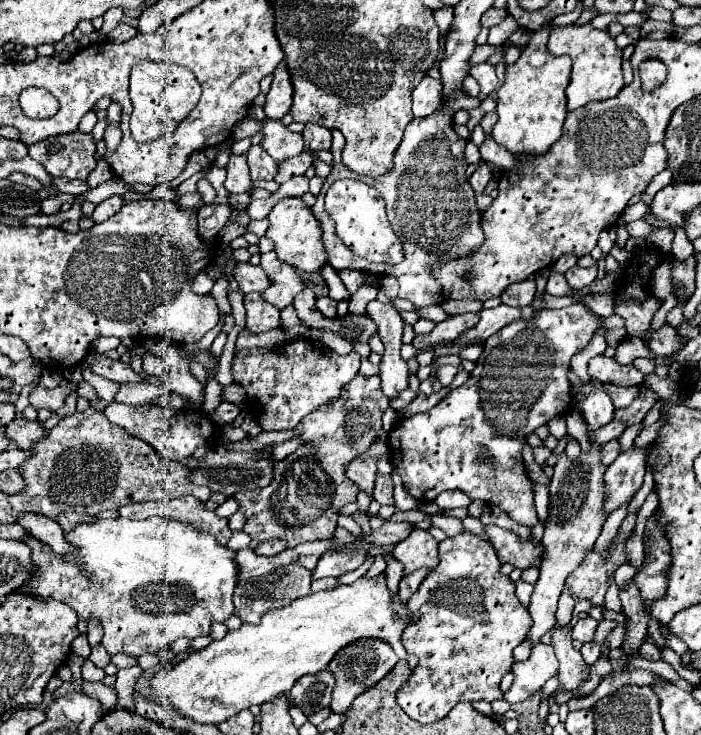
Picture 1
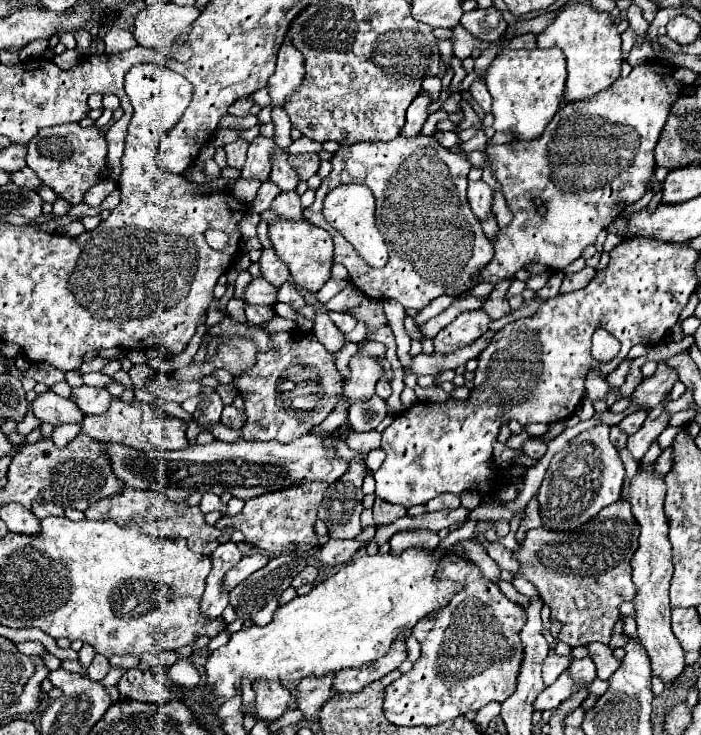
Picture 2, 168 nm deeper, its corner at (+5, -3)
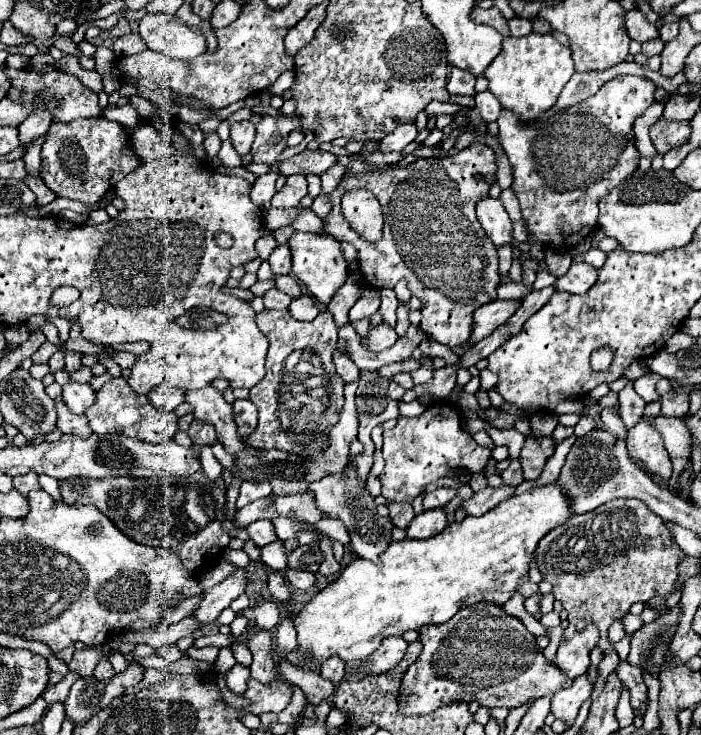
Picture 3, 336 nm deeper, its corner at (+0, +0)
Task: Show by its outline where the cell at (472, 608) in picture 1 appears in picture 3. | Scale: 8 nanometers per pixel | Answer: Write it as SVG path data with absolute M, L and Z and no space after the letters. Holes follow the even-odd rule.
M494 603L464 605L444 625L424 625L420 641L424 649L404 673L398 691L398 713L404 715L428 715L460 701L478 701L490 709L514 709L572 683L564 673L558 673L554 663L544 659L536 637L526 631L524 623Z

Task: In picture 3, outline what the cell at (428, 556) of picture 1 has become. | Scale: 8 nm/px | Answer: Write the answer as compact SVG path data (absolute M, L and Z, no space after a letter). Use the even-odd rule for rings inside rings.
M442 509L424 511L412 519L412 523L406 529L406 537L408 539L430 539L430 537L438 535L440 531L444 531L446 525L448 525L448 521L446 521L446 513Z

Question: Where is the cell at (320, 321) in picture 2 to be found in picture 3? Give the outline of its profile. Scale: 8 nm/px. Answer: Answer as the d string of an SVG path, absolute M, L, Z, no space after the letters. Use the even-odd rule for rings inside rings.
M336 349L336 353L332 355L332 359L334 359L336 371L338 371L338 375L344 379L344 383L348 383L348 381L354 381L354 379L360 375L358 367L354 365L354 361L350 359L350 355L348 355L346 351L342 351L342 349Z

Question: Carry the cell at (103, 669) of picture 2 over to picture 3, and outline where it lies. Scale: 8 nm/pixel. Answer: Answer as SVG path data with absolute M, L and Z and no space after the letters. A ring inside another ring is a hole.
M100 661L100 663L96 665L96 669L94 669L94 677L100 679L100 681L110 679L114 673L116 673L116 671L114 671L114 667L110 665L110 661Z

